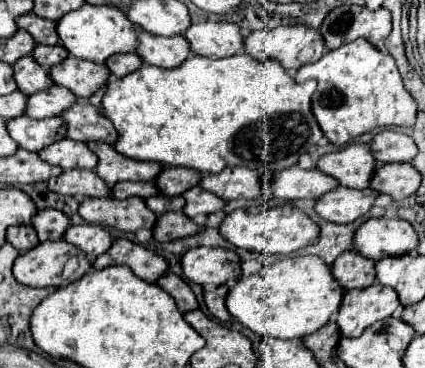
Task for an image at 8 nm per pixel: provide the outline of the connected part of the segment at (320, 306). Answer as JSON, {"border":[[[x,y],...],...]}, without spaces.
{"border":[[[287,257],[261,267],[259,273],[241,277],[227,293],[227,311],[247,329],[265,337],[301,339],[331,321],[339,311],[343,289],[333,279],[321,257]]]}

